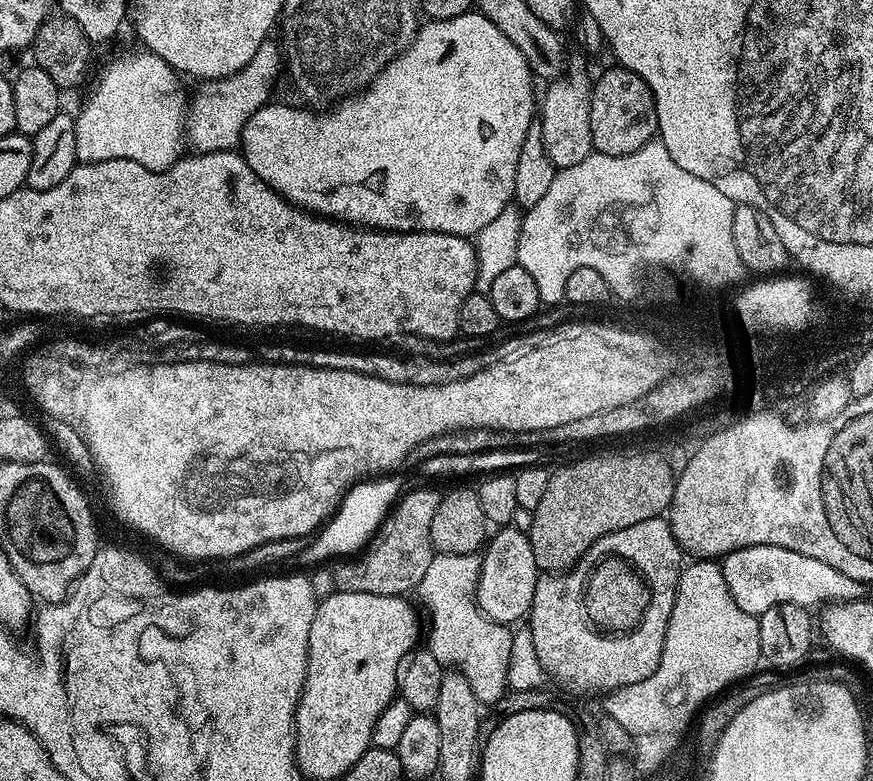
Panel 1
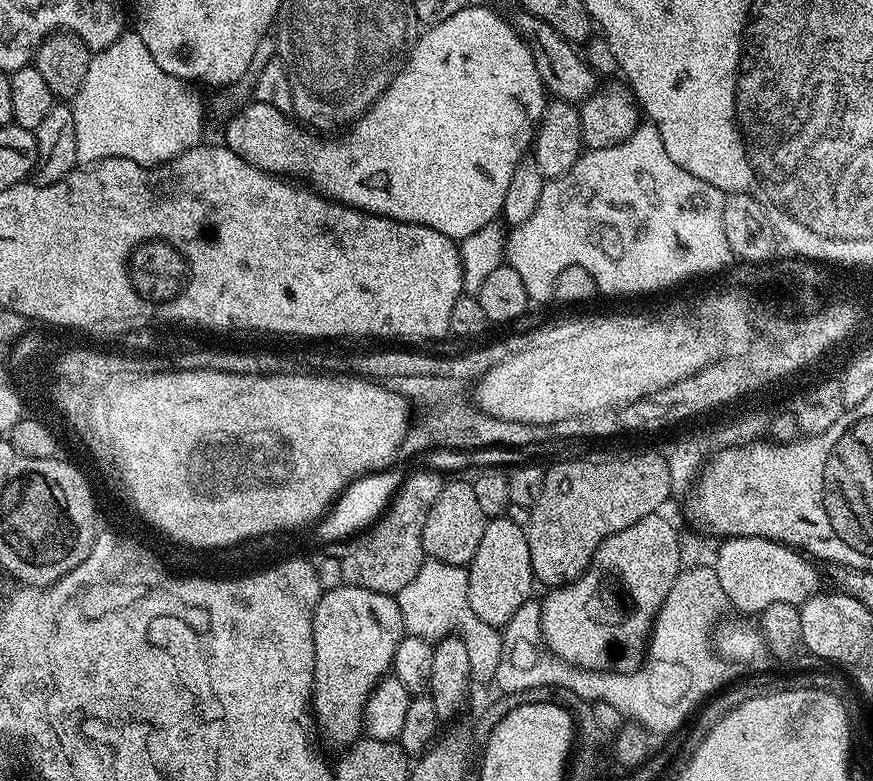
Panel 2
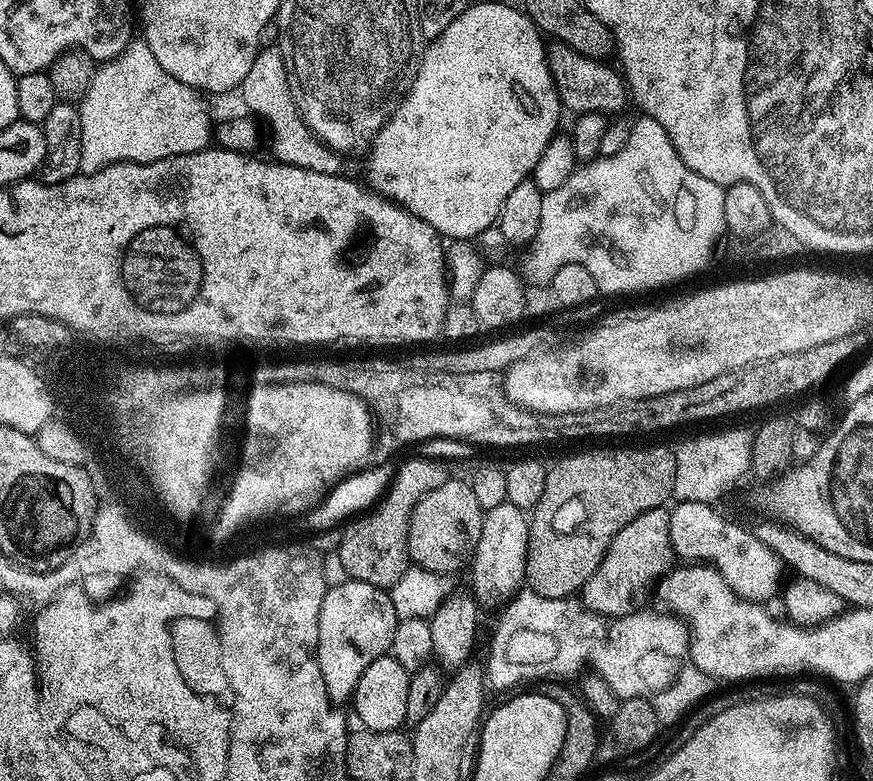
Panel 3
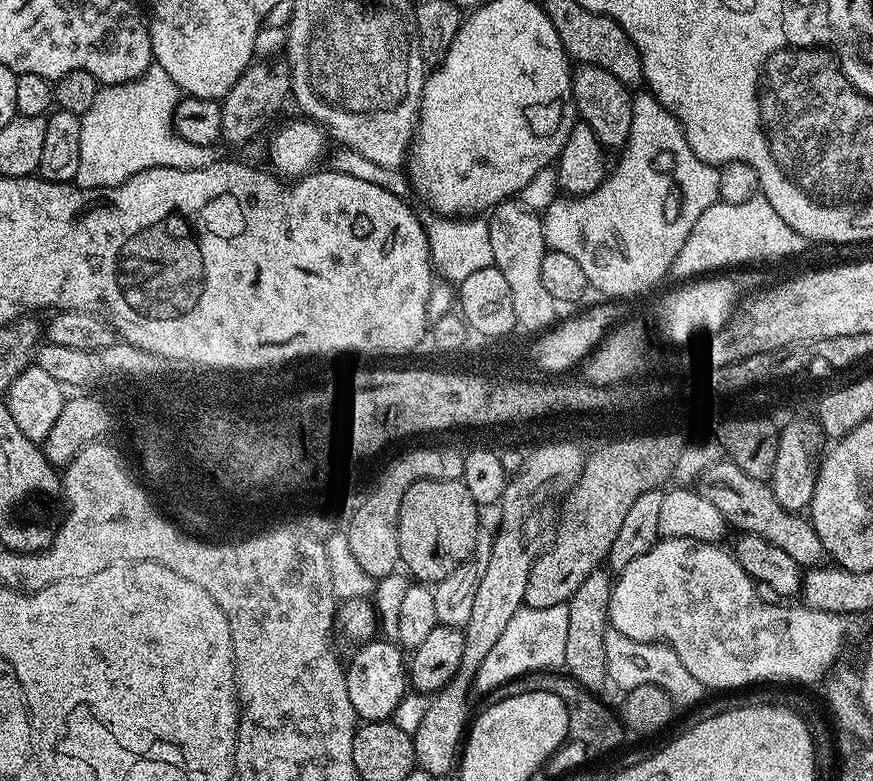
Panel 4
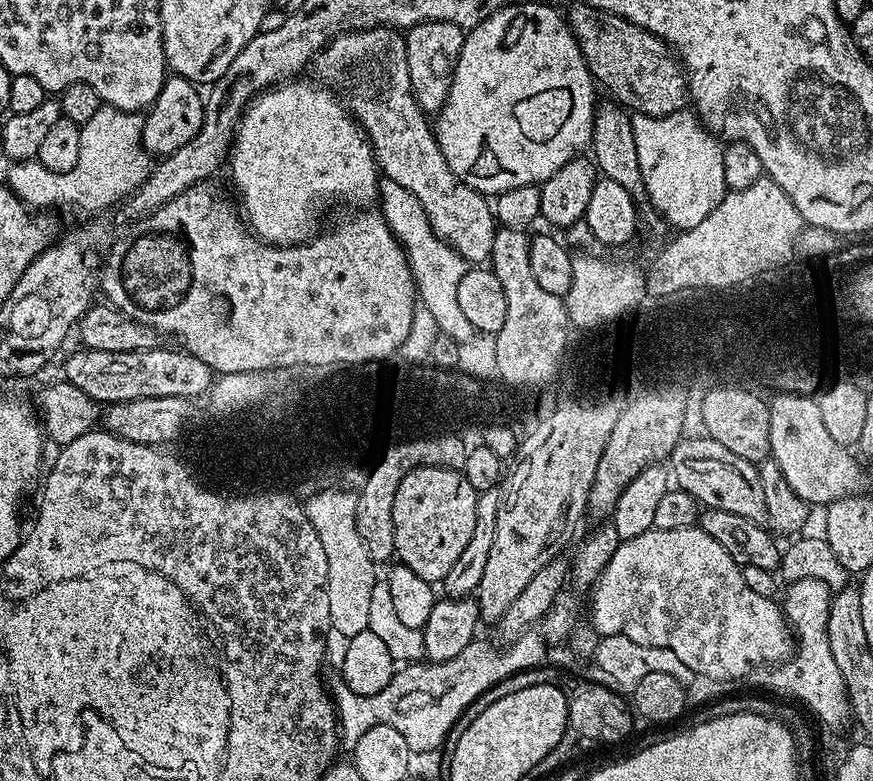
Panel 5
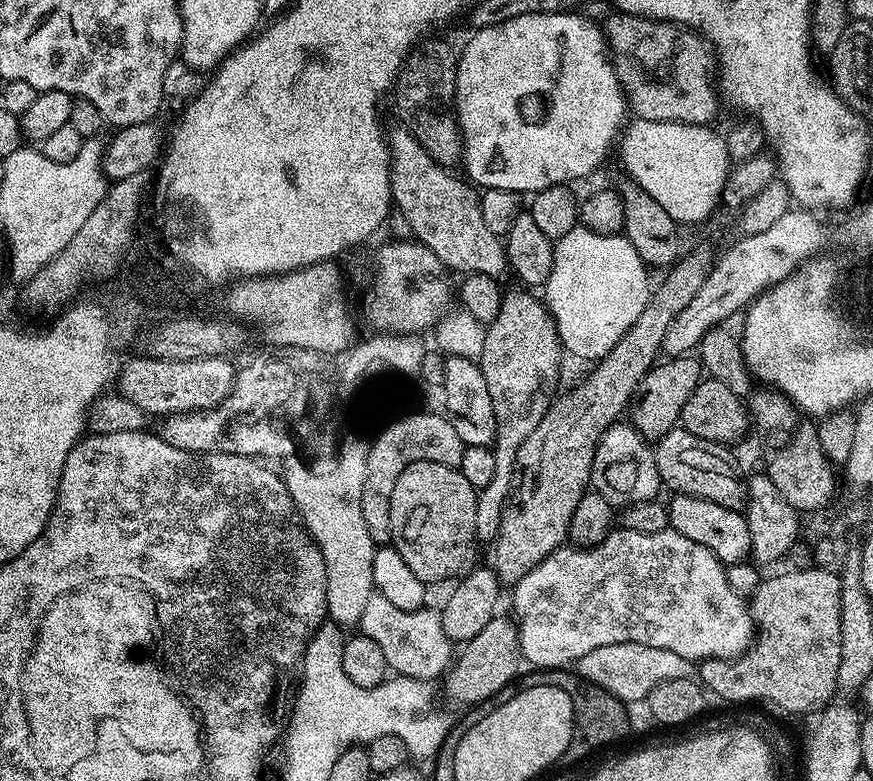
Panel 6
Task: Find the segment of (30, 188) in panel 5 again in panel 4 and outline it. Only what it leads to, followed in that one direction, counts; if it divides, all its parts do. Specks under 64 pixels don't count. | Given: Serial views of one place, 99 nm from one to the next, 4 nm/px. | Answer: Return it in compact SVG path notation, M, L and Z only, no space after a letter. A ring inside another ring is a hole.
M152 63L141 76L127 80L124 84L109 84L101 87L94 102L80 116L82 126L82 158L78 162L75 183L82 188L116 188L122 182L134 178L142 170L151 168L177 168L178 170L198 170L210 166L218 158L215 147L203 148L186 142L172 127L172 115L180 103L182 93L174 78L162 70L162 66Z

